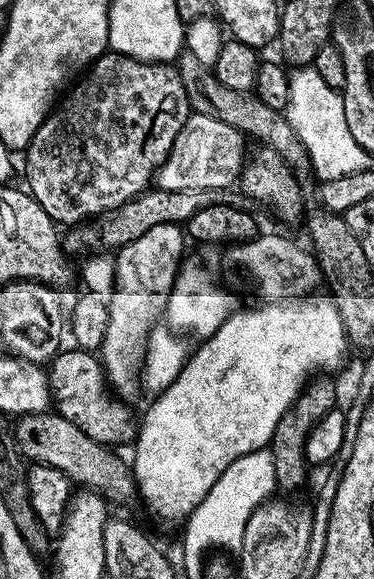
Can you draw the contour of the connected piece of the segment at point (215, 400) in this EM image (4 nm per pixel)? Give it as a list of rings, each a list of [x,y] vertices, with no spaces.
[[[315,294],[308,298],[286,298],[276,302],[262,303],[262,308],[242,307],[233,312],[225,319],[223,326],[219,326],[219,330],[215,330],[215,334],[204,337],[198,343],[201,345],[197,349],[195,347],[192,349],[185,367],[181,369],[175,382],[171,382],[171,386],[167,386],[167,390],[156,393],[154,400],[157,401],[146,410],[145,417],[143,415],[140,417],[137,439],[131,448],[133,451],[131,467],[133,477],[137,479],[140,499],[142,501],[145,499],[146,506],[159,519],[178,520],[178,522],[188,520],[189,515],[195,510],[195,506],[199,506],[199,502],[203,502],[203,498],[207,498],[207,490],[211,490],[211,486],[215,486],[215,482],[219,482],[219,474],[223,474],[223,470],[227,470],[227,466],[231,466],[231,462],[235,462],[243,454],[268,449],[269,442],[275,434],[275,426],[279,426],[279,418],[283,418],[283,414],[293,405],[295,398],[305,389],[305,385],[309,383],[311,377],[314,374],[333,374],[333,371],[344,362],[345,351],[350,351],[351,348],[350,340],[346,336],[343,320],[336,308],[335,300],[328,295],[325,296],[317,297]]]

